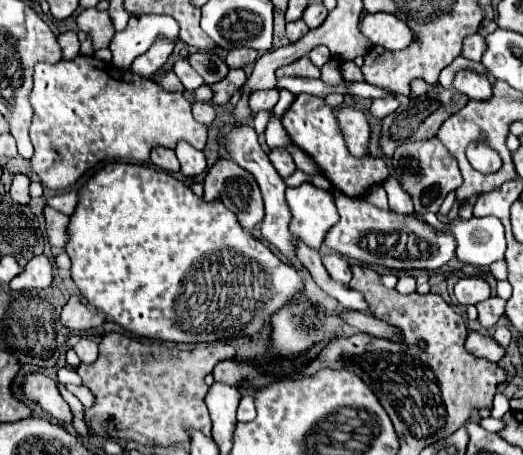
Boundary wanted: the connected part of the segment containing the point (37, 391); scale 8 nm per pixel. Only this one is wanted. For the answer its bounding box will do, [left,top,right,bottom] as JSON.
[21,372,73,426]

